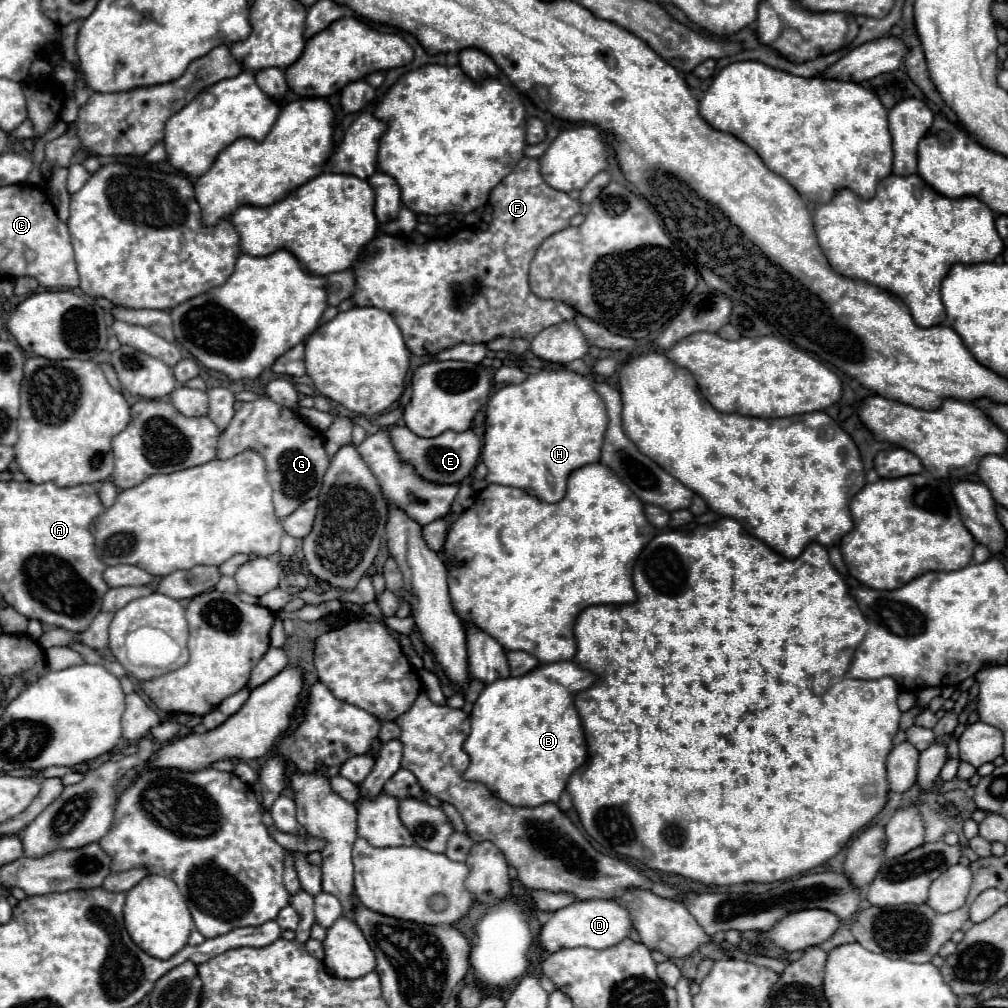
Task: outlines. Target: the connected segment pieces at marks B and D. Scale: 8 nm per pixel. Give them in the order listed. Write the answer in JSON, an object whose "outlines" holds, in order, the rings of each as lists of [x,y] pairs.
{"outlines":[[[[554,662],[538,666],[526,676],[488,684],[470,714],[472,730],[464,742],[470,766],[464,778],[482,782],[510,806],[556,804],[570,774],[588,756],[572,690],[586,690],[594,680],[592,672],[582,670],[574,662]]],[[[580,900],[566,908],[560,908],[550,916],[550,920],[540,930],[540,944],[544,950],[558,952],[560,948],[608,948],[618,944],[632,930],[632,920],[626,908],[618,906],[612,900]]]]}

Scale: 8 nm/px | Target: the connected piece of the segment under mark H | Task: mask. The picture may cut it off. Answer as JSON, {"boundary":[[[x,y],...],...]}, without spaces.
{"boundary":[[[568,368],[538,370],[522,384],[508,384],[490,398],[486,408],[482,462],[488,474],[482,482],[474,482],[474,490],[486,484],[506,484],[556,504],[566,496],[566,482],[574,470],[600,462],[606,426],[606,406],[582,374]]]}

